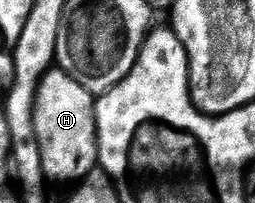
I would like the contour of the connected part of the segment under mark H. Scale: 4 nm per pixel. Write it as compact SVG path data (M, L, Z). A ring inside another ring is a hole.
M51 68L42 76L38 84L38 103L34 106L34 123L36 124L36 140L40 140L40 152L44 160L44 172L51 183L74 182L85 180L95 173L98 160L98 125L94 115L95 95L84 88L71 74L57 68Z

